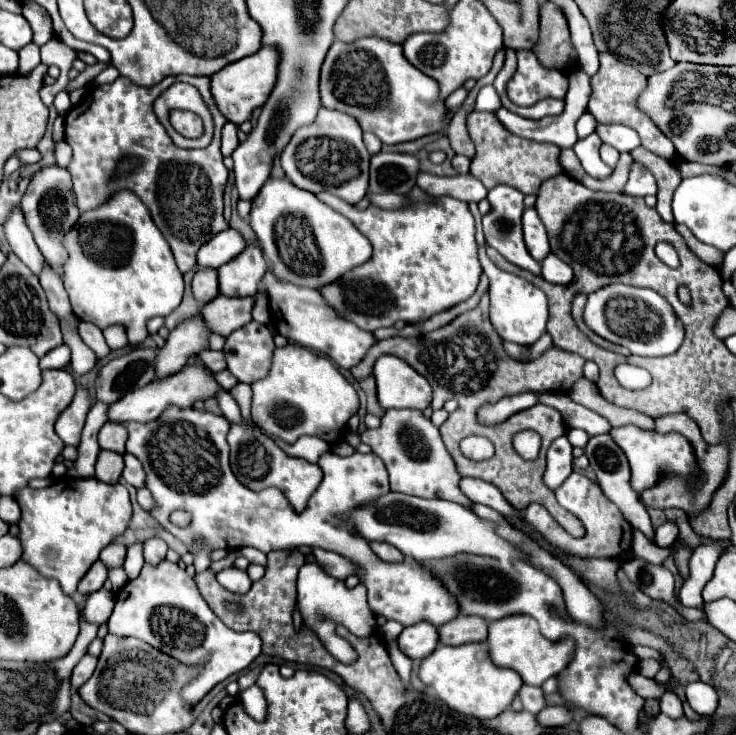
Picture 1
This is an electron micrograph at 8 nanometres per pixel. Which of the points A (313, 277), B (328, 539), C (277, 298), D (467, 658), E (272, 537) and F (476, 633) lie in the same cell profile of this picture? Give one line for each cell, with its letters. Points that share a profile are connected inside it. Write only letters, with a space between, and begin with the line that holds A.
A
B E
C
D
F

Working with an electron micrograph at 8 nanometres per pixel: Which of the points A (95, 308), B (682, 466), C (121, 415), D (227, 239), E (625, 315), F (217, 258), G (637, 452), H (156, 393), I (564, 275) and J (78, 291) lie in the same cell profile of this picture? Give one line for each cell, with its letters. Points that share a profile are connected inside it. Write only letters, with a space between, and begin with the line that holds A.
A J
B G
C H
D F
E
I

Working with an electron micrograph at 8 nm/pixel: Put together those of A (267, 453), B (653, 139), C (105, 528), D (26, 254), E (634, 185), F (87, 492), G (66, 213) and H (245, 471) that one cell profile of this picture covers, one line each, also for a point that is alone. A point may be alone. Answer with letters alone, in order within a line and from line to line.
A H
B
C F
D
E
G

